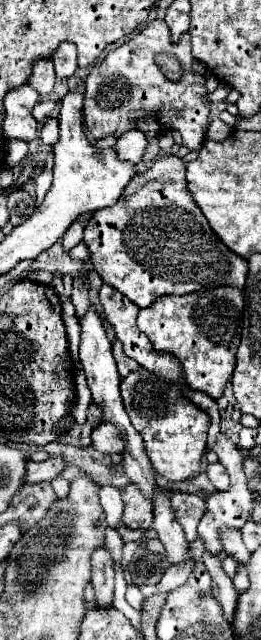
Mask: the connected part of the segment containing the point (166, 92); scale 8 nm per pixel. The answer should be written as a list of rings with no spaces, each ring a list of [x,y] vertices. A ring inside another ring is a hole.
[[[163,20],[149,22],[141,32],[137,32],[129,42],[111,50],[103,62],[95,64],[87,76],[85,126],[93,138],[121,136],[129,130],[139,130],[147,138],[147,150],[141,162],[149,162],[159,154],[159,136],[167,130],[177,130],[185,140],[185,148],[199,150],[203,146],[207,126],[209,126],[209,106],[205,76],[193,72],[195,58],[191,56],[191,38],[181,34],[179,40],[171,38],[171,30]],[[157,52],[169,52],[183,66],[185,74],[179,82],[169,82],[159,66],[155,64]]]

